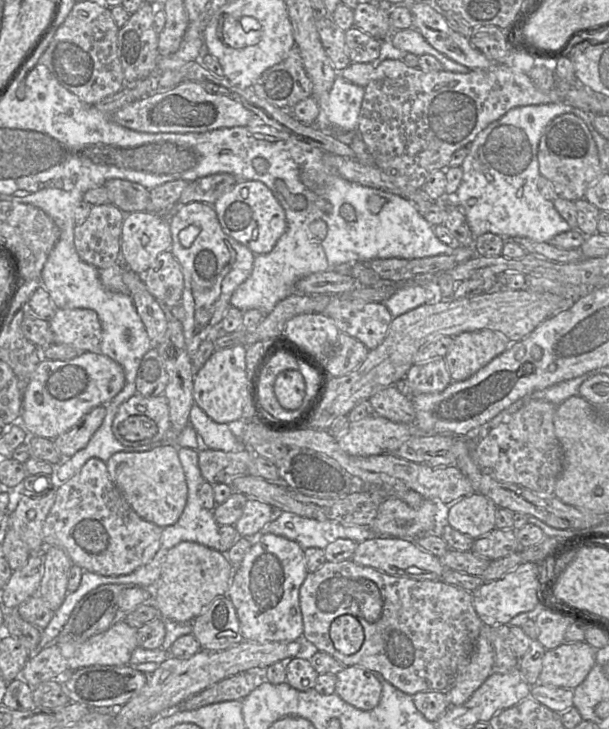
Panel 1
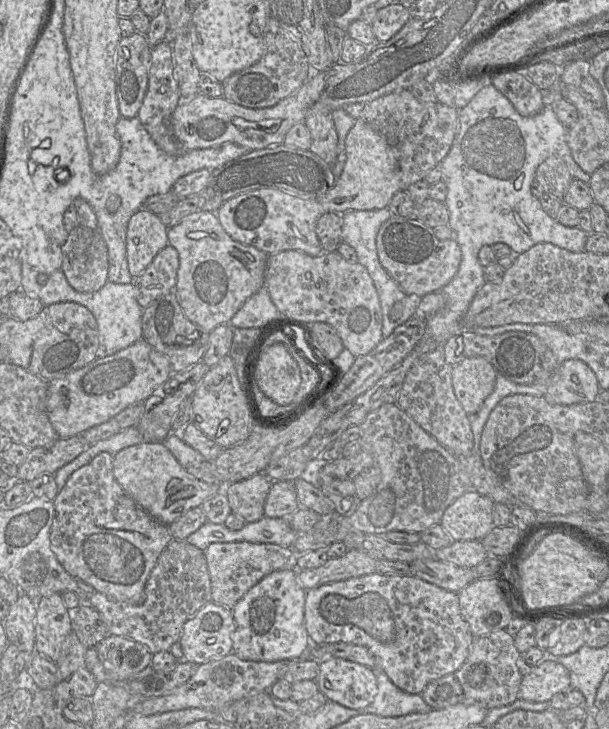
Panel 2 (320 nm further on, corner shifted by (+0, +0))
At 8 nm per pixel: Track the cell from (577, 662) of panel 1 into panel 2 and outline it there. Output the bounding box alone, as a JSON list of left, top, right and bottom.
[518,656,570,702]

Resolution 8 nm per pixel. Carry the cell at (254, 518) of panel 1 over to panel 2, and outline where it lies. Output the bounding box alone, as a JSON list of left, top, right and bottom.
[263,481,299,518]

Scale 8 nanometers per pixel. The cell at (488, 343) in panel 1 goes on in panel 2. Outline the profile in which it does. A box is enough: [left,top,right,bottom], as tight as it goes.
[452,358,497,416]

